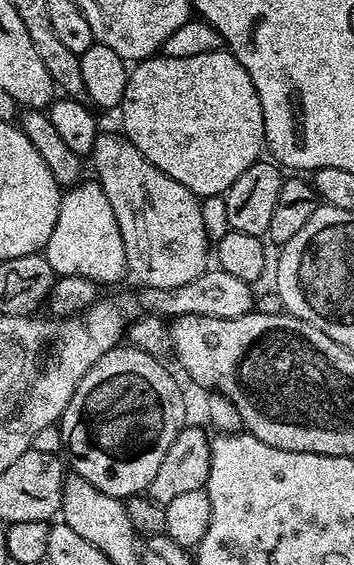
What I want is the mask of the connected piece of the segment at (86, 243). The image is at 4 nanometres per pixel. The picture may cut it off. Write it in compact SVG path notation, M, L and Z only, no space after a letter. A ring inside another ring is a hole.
M94 179L86 180L62 193L57 226L53 226L53 234L49 234L45 255L56 277L76 276L91 280L97 286L115 284L129 272L121 226L117 226L117 214L113 214L113 206L109 206L102 186Z

